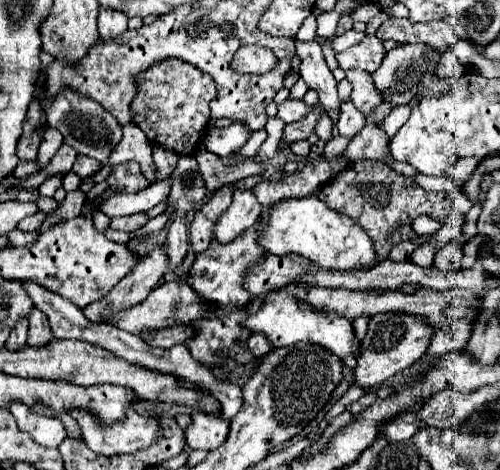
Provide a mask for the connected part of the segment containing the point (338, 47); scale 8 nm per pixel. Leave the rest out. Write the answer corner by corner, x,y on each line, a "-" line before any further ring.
351,29
351,31
343,33
341,37
333,37
333,39
331,39
333,51
335,51
335,53
339,53
339,51
345,51
345,49
349,49
351,45
359,43
363,37
367,37
367,33
359,33
359,31
355,31
355,29

